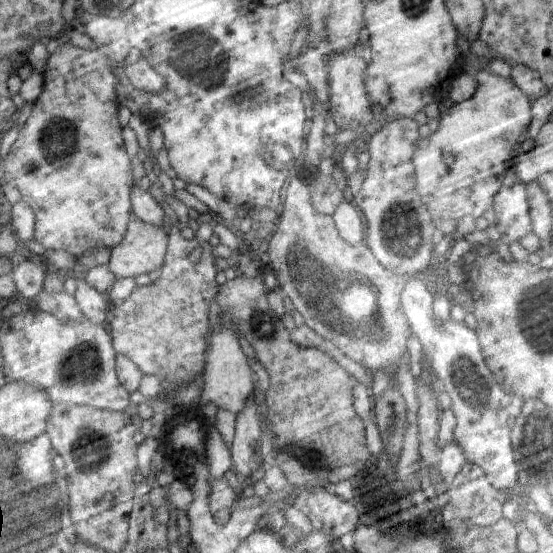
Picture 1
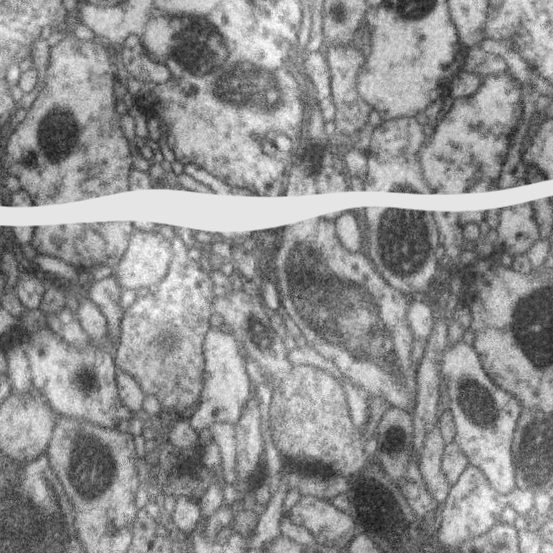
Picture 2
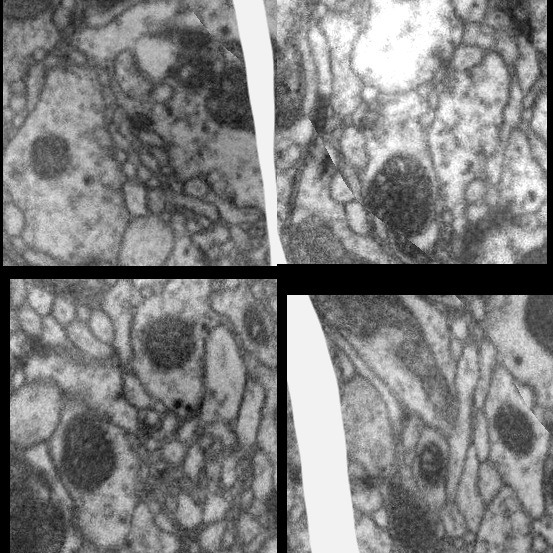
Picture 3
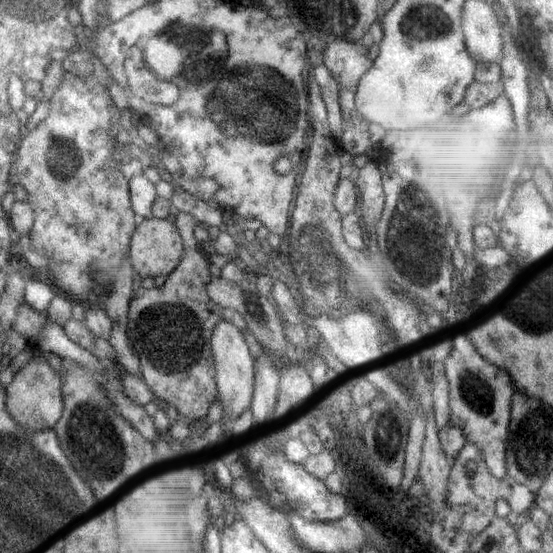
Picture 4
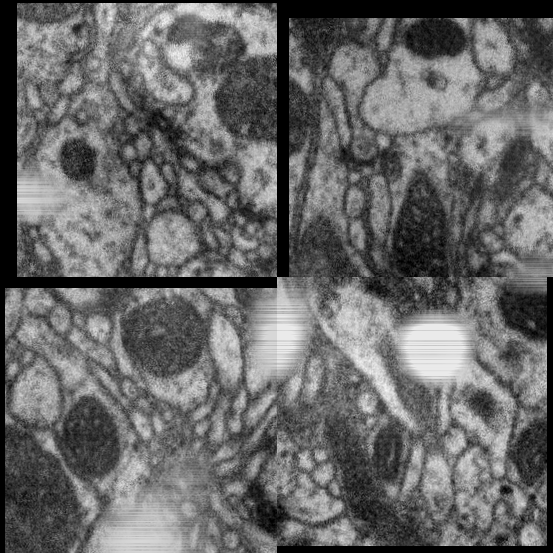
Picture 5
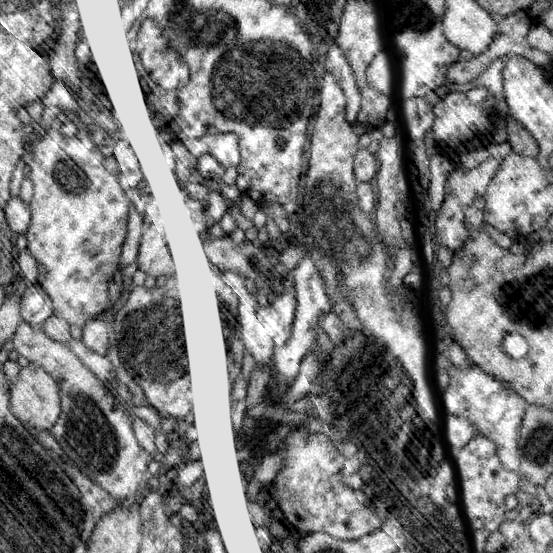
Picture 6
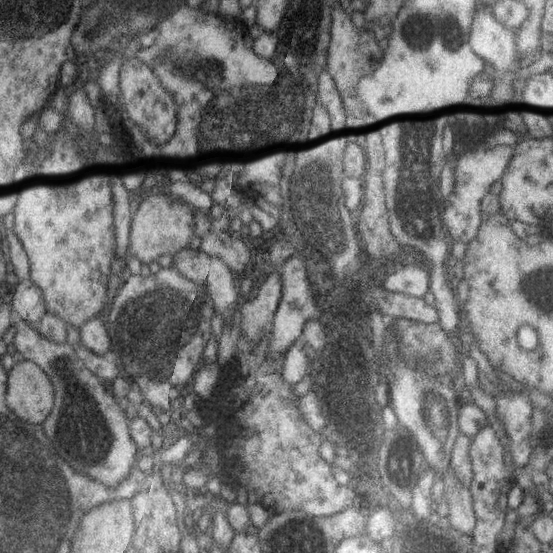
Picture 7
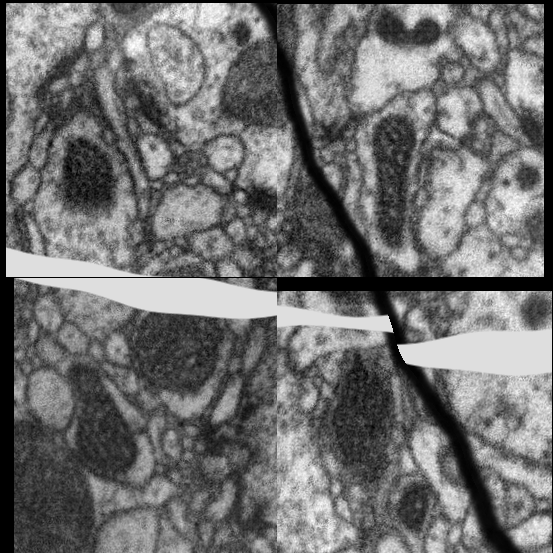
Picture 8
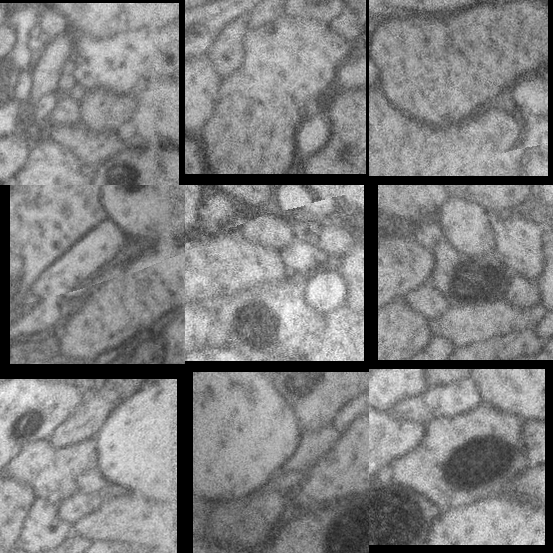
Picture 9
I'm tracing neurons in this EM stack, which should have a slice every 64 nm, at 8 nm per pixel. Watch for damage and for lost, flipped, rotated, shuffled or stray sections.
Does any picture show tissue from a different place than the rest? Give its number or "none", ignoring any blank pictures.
9

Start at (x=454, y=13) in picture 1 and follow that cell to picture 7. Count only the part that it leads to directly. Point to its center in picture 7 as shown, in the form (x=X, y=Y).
(x=497, y=45)

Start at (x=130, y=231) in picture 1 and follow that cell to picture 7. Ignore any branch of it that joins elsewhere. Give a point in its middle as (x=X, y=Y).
(x=160, y=225)

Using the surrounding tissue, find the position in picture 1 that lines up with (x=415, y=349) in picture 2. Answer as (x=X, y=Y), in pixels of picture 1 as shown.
(x=414, y=334)

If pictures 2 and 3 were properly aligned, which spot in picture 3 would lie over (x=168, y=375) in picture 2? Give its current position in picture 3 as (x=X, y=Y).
(x=171, y=376)

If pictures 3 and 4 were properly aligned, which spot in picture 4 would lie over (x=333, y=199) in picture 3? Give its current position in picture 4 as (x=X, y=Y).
(x=330, y=212)

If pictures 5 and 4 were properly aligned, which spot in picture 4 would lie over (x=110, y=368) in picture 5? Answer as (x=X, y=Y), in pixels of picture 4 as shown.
(x=113, y=368)

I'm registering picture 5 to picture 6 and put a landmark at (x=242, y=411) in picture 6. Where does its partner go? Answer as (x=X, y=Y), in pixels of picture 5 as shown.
(x=212, y=417)

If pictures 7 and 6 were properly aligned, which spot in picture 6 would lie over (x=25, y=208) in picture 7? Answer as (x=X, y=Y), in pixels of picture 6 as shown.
(x=37, y=226)

